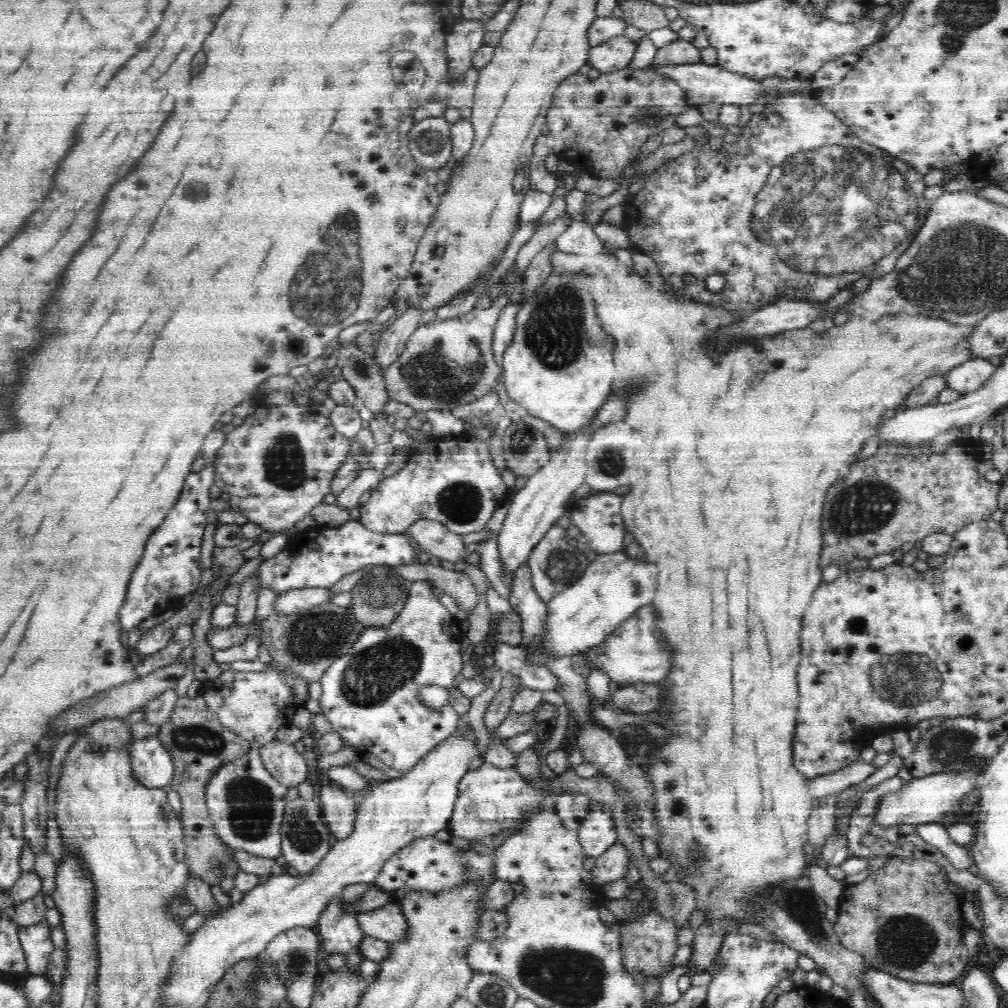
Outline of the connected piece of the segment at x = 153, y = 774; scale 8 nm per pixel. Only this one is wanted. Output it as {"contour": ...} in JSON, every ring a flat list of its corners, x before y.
{"contour":[[158,738,138,740,132,748,135,775,150,787,168,786,175,774,174,759]]}

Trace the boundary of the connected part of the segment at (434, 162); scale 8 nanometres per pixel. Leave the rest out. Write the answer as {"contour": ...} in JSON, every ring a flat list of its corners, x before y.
{"contour":[[440,116,423,118,410,126,407,132,407,149,422,168,437,171,452,160,450,125,443,116]]}

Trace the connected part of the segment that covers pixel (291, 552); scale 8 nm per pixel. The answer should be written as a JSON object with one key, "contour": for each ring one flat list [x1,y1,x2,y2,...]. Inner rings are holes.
{"contour":[[357,520,337,528,315,526,304,529,296,538,287,542,283,551,264,560,258,573,262,575,263,587,272,588,279,594,292,589,328,590,344,576,356,574,370,566,412,566,420,564,420,556,422,550,404,534,374,532]]}

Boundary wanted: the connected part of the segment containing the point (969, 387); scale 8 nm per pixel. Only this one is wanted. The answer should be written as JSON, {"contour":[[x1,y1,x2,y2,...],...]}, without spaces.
{"contour":[[968,359,947,373,948,386,961,395,982,390,988,380,996,374,997,366,988,360]]}

